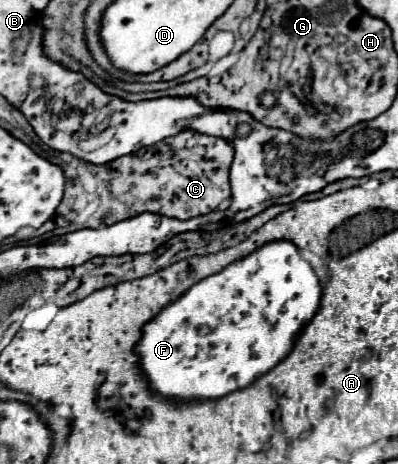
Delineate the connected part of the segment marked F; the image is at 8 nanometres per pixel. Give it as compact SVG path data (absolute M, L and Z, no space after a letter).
M281 239L265 243L251 255L227 265L221 273L195 283L177 301L163 307L143 325L143 335L135 347L141 373L153 393L171 399L173 403L219 399L237 389L245 389L293 351L295 339L319 309L321 293L323 287L317 273L291 241Z

